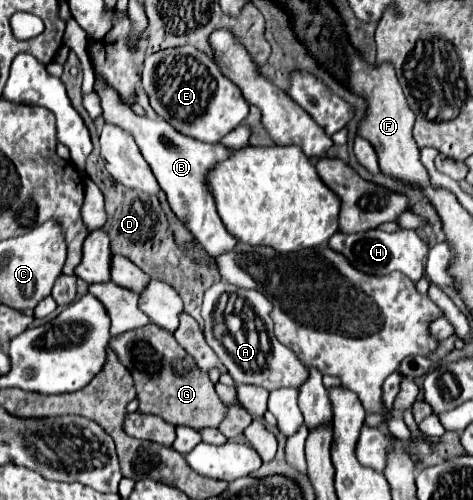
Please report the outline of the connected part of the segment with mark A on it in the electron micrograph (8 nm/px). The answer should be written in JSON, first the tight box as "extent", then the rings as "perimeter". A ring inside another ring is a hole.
{"extent":[202,282,308,392],"perimeter":[[[218,282],[212,284],[206,294],[204,294],[204,304],[202,304],[202,318],[204,318],[204,338],[208,342],[208,346],[216,352],[218,360],[228,368],[228,374],[236,380],[236,384],[254,384],[254,386],[262,386],[268,392],[278,390],[278,388],[296,388],[300,390],[300,386],[308,380],[308,370],[304,368],[304,364],[300,364],[300,360],[296,360],[296,354],[292,350],[288,350],[284,344],[280,344],[274,336],[272,330],[272,304],[266,300],[264,294],[256,292],[256,290],[246,290],[246,288],[238,288],[232,286],[228,282]],[[228,318],[234,318],[234,330],[228,328]]]}

